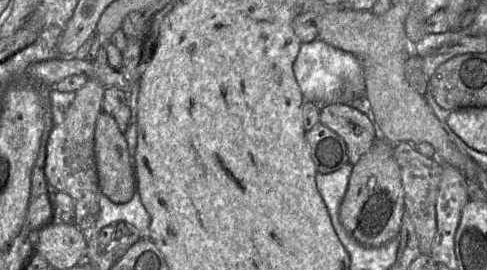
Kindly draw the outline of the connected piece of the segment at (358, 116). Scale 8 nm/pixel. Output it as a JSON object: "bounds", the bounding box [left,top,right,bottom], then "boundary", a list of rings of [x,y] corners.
{"bounds":[319,104,379,165],"boundary":[[[346,104],[319,107],[320,124],[336,132],[345,142],[349,164],[355,165],[379,137],[370,115]]]}

